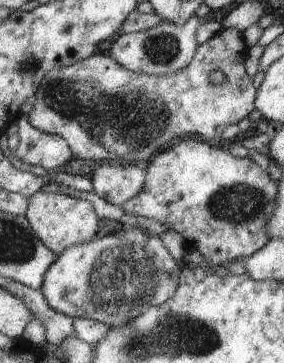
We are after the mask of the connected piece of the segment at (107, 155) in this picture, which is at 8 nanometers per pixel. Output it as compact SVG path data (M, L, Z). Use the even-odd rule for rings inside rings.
M222 28L200 45L191 65L178 74L151 76L133 72L106 52L98 52L71 66L50 70L36 90L33 109L26 113L27 118L32 127L63 137L74 157L92 159L92 163L96 164L148 163L152 156L171 148L182 138L197 138L224 145L227 143L224 129L232 123L238 124L254 111L254 95L257 92L244 69L244 62L251 51L246 47L241 33L236 28ZM212 71L222 71L225 80L216 85L209 83L208 75Z

